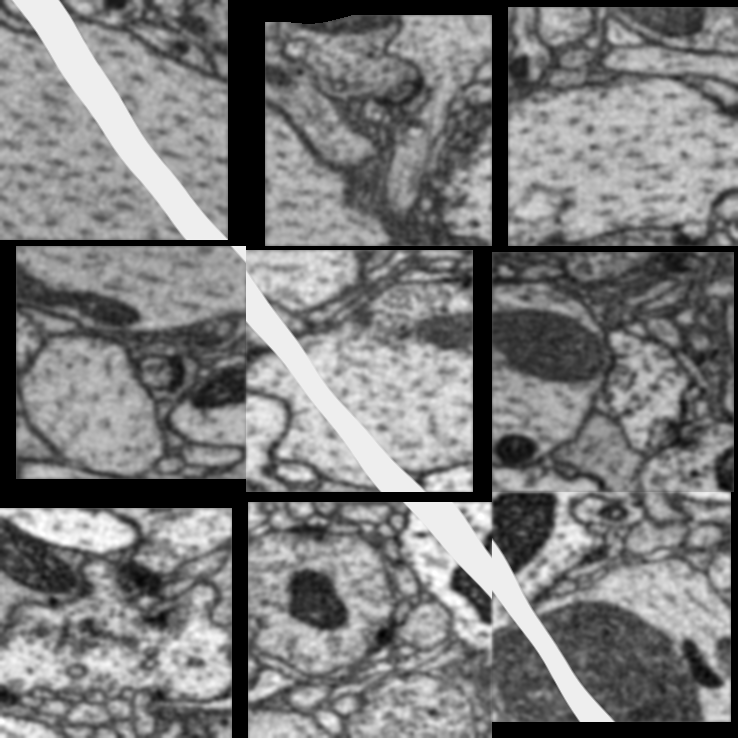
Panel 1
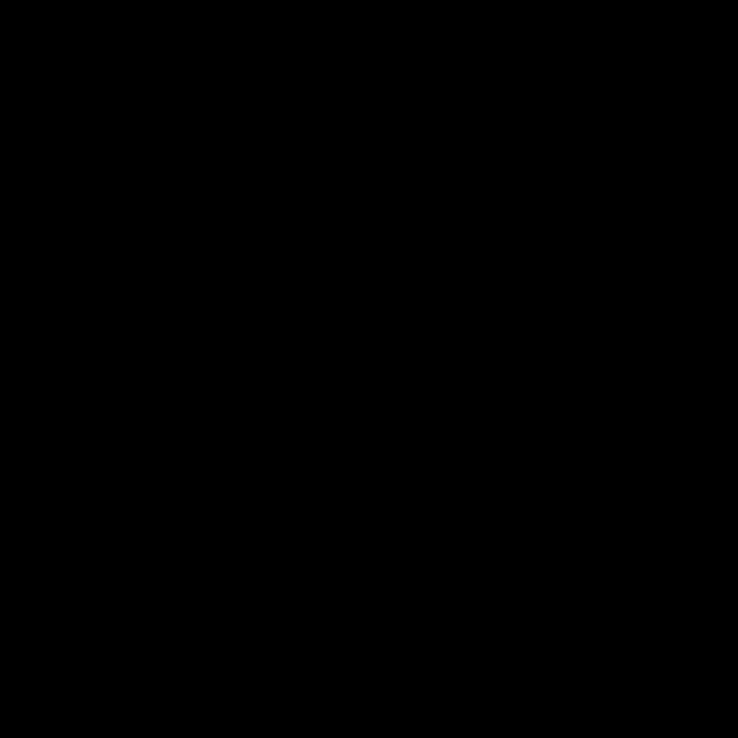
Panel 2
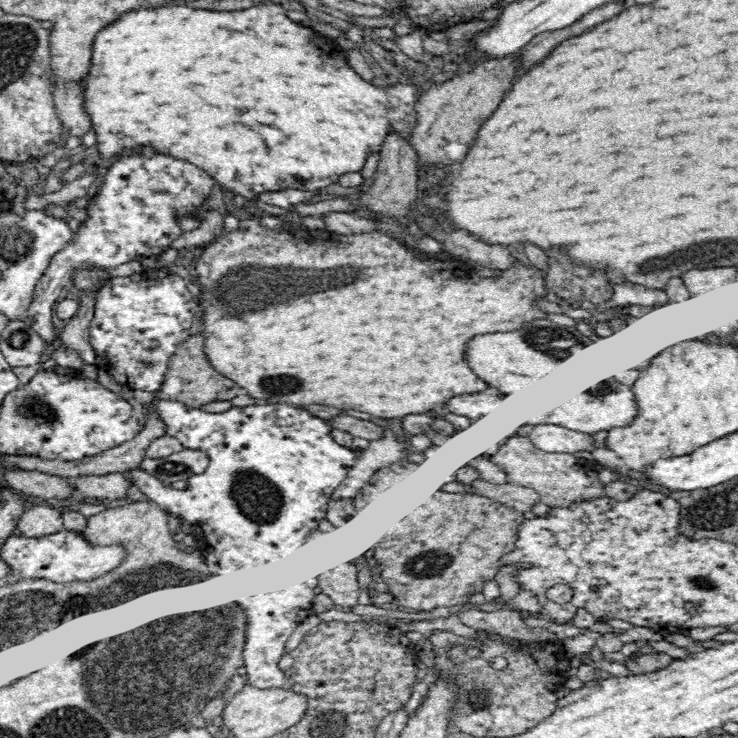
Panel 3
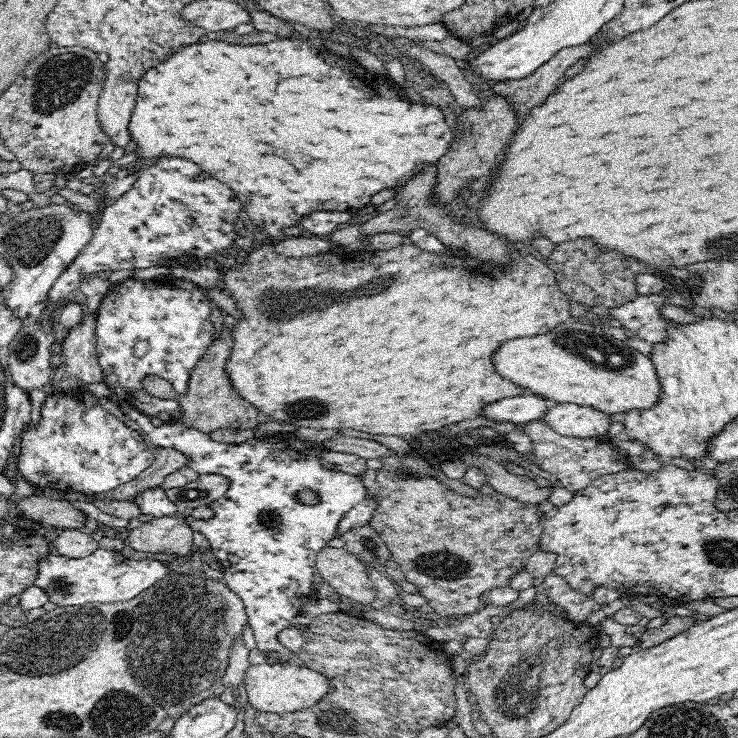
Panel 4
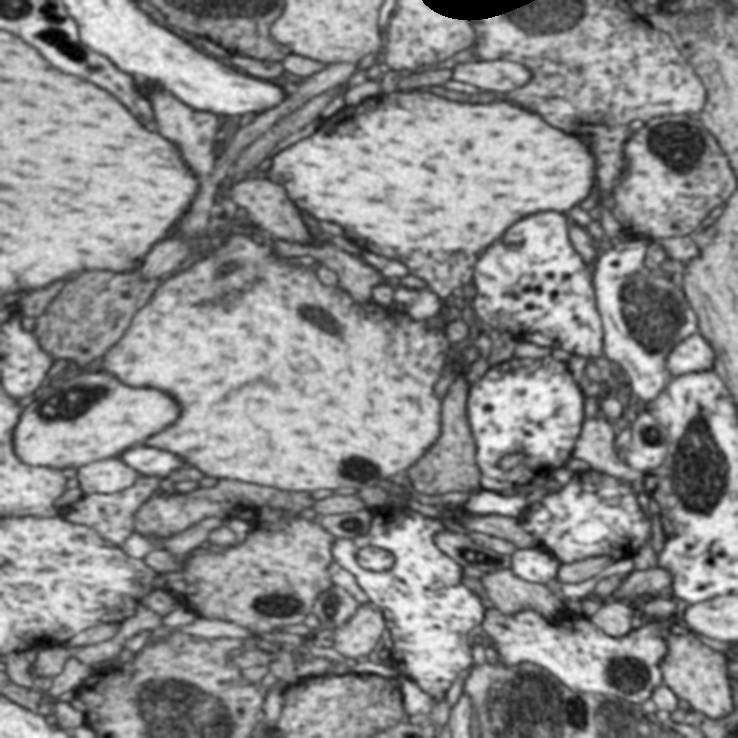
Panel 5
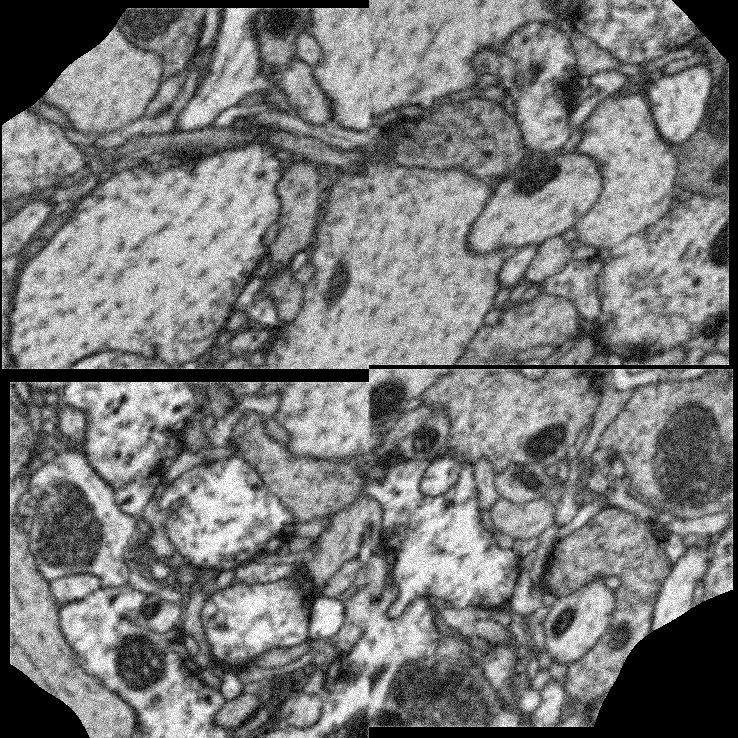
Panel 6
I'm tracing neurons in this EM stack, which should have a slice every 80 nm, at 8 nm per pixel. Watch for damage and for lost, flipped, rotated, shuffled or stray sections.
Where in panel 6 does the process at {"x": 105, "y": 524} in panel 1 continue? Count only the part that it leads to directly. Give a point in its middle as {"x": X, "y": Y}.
{"x": 678, "y": 103}

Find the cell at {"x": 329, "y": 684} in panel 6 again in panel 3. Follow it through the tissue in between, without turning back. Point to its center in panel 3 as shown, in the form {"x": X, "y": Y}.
{"x": 66, "y": 557}

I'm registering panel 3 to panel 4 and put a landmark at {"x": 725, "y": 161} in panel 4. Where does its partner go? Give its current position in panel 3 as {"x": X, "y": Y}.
{"x": 719, "y": 156}

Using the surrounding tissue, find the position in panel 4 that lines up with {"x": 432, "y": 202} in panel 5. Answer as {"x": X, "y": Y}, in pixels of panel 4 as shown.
{"x": 282, "y": 150}

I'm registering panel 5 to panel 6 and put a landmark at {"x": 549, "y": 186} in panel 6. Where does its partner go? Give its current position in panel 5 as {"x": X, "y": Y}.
{"x": 52, "y": 421}

